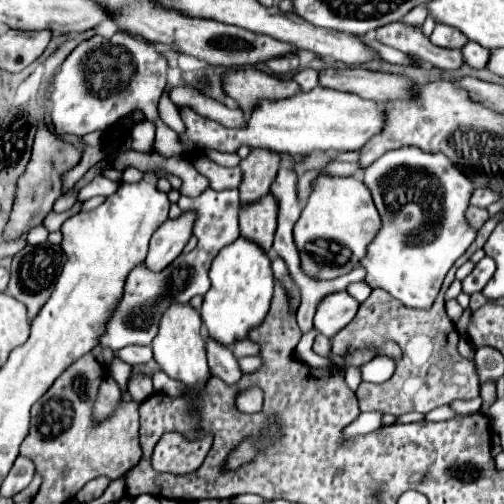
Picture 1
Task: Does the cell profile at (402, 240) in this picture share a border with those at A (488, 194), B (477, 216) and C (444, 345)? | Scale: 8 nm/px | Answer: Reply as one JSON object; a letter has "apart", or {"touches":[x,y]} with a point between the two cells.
{"A":{"touches":[472,195]},"B":{"touches":[467,219]},"C":{"touches":[419,307]}}

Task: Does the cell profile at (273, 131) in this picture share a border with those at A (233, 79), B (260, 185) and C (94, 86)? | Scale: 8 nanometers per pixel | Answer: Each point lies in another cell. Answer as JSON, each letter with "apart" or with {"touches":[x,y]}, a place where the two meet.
{"A":{"touches":[272,99]},"B":{"touches":[265,149]},"C":{"touches":[181,144]}}

